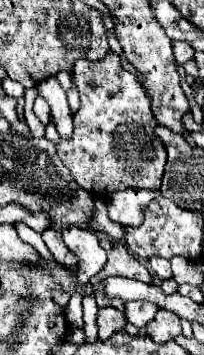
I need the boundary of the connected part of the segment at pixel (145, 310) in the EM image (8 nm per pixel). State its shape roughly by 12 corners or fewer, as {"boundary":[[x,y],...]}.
{"boundary":[[128,301],[128,323],[144,329],[158,313],[148,301]]}

